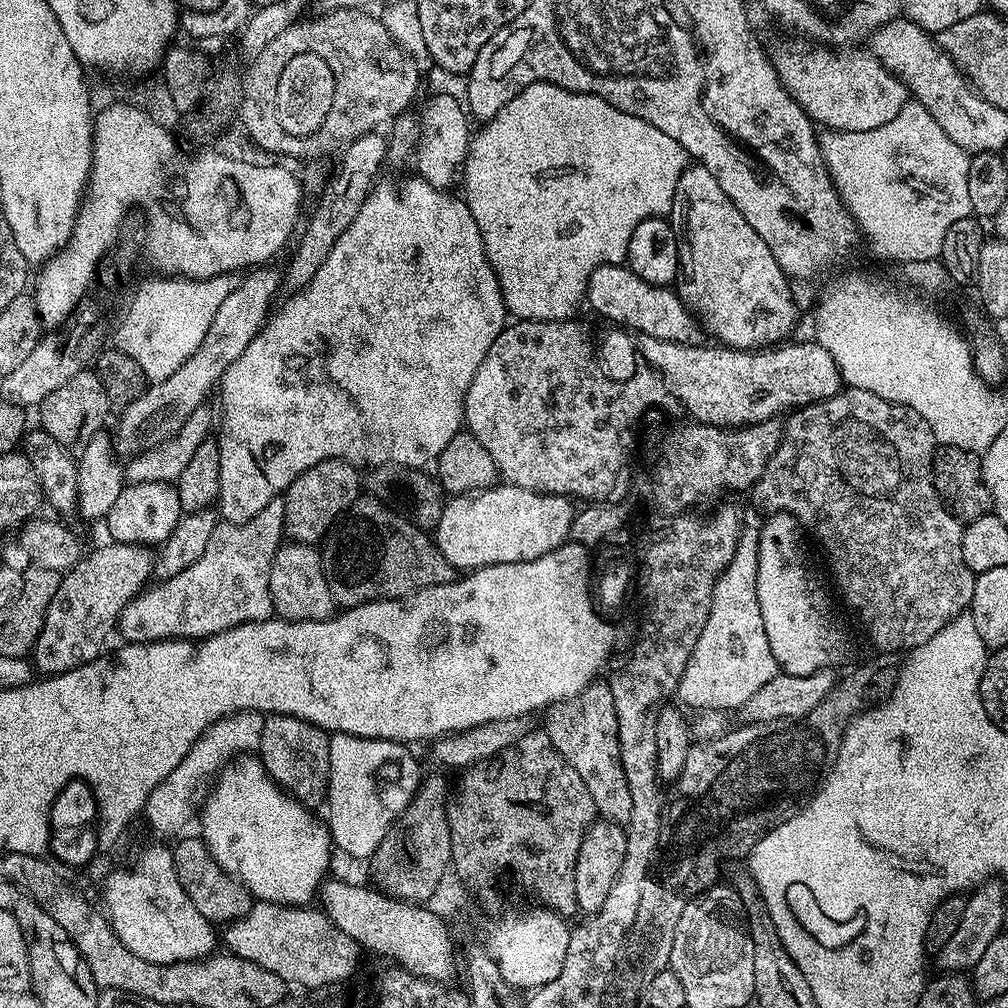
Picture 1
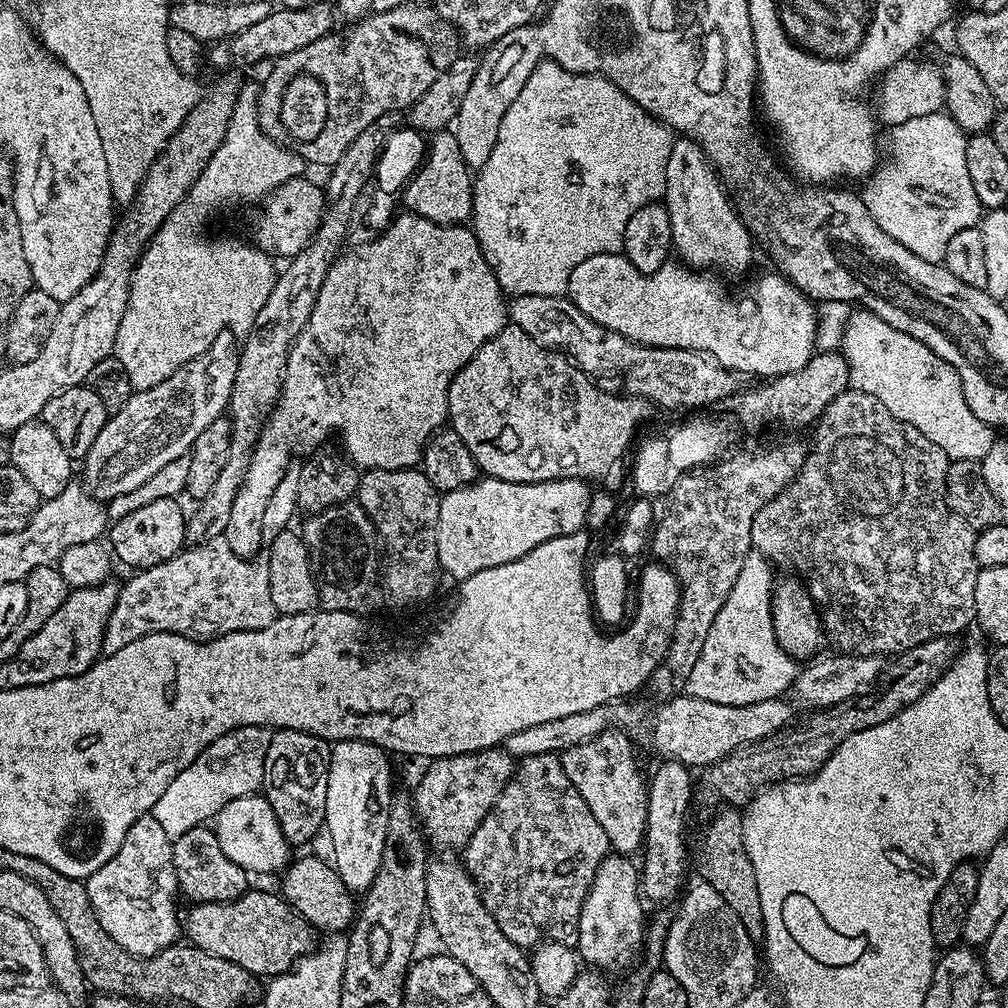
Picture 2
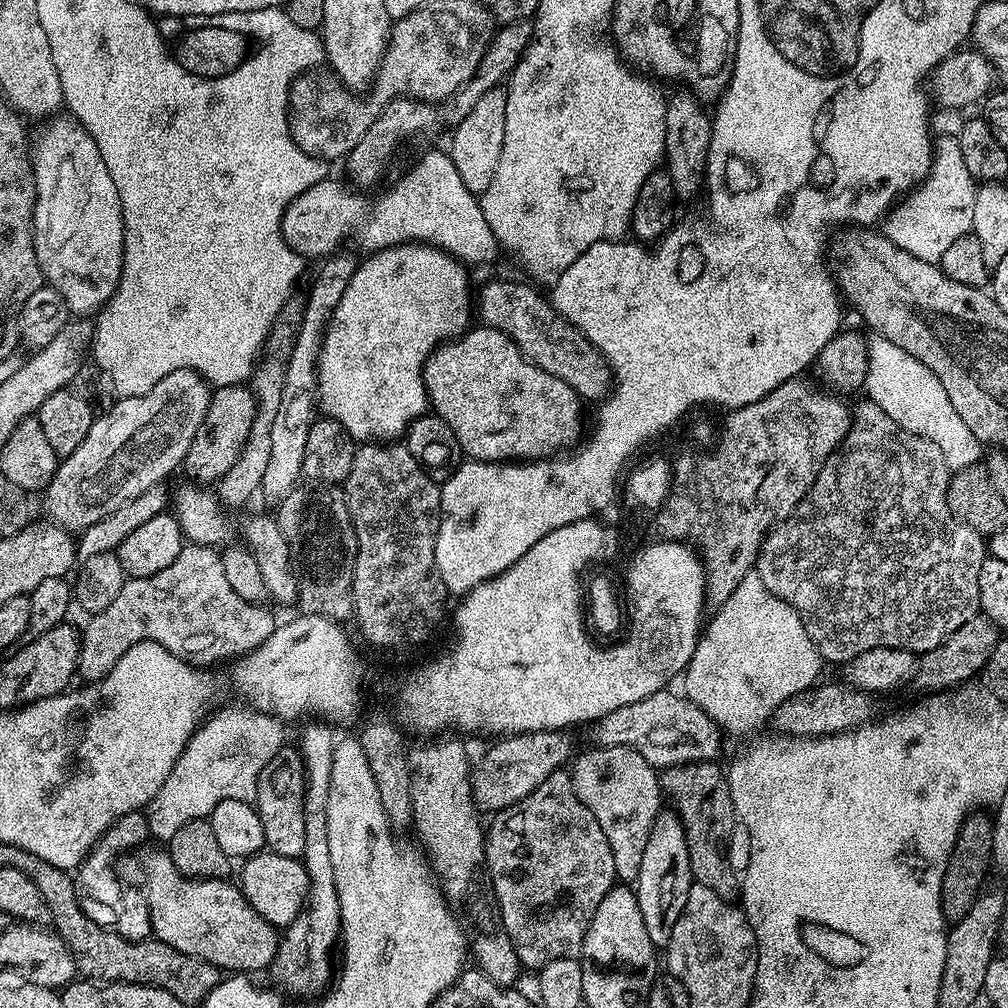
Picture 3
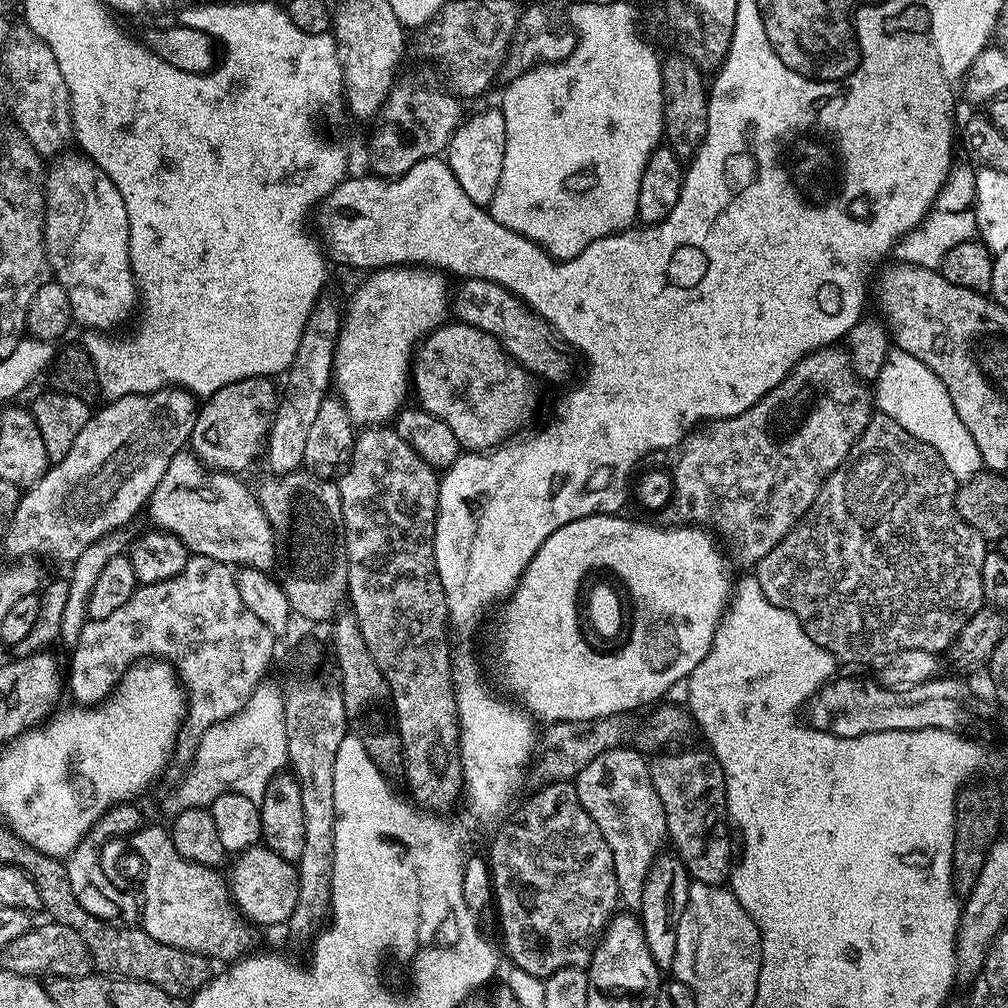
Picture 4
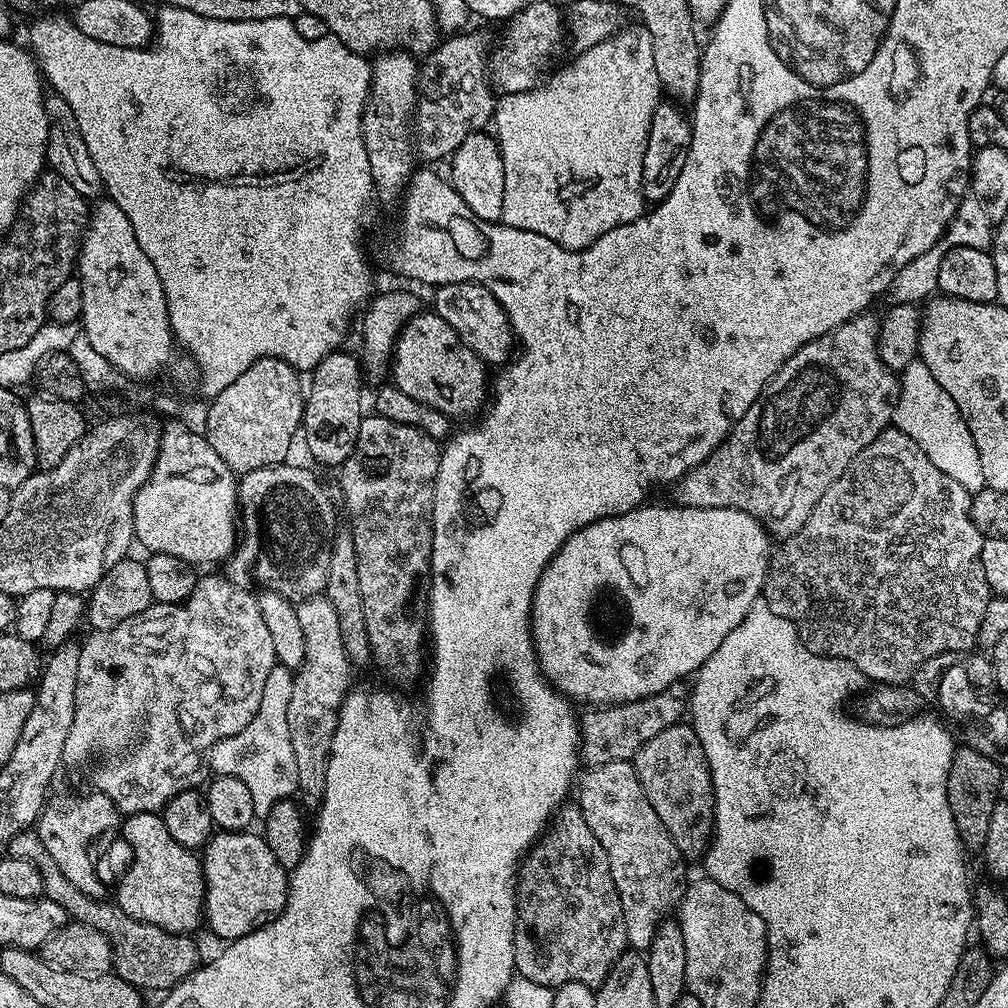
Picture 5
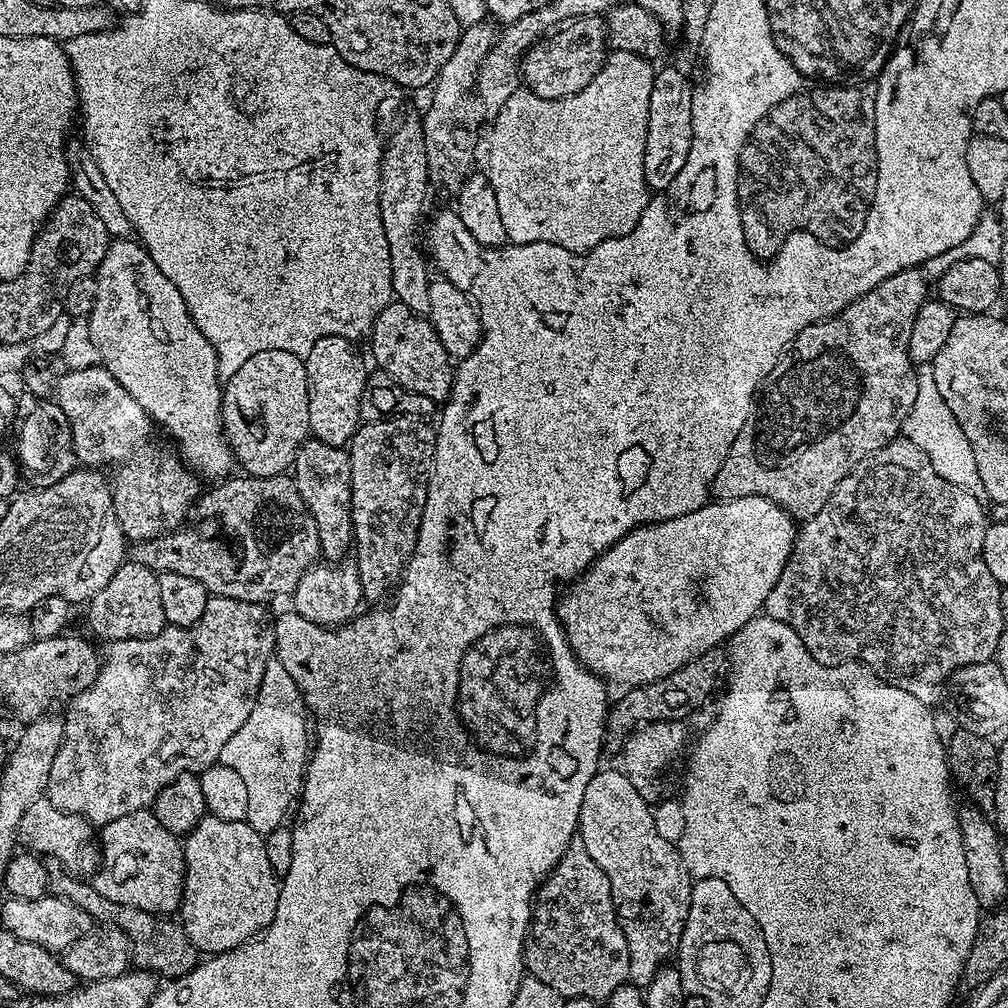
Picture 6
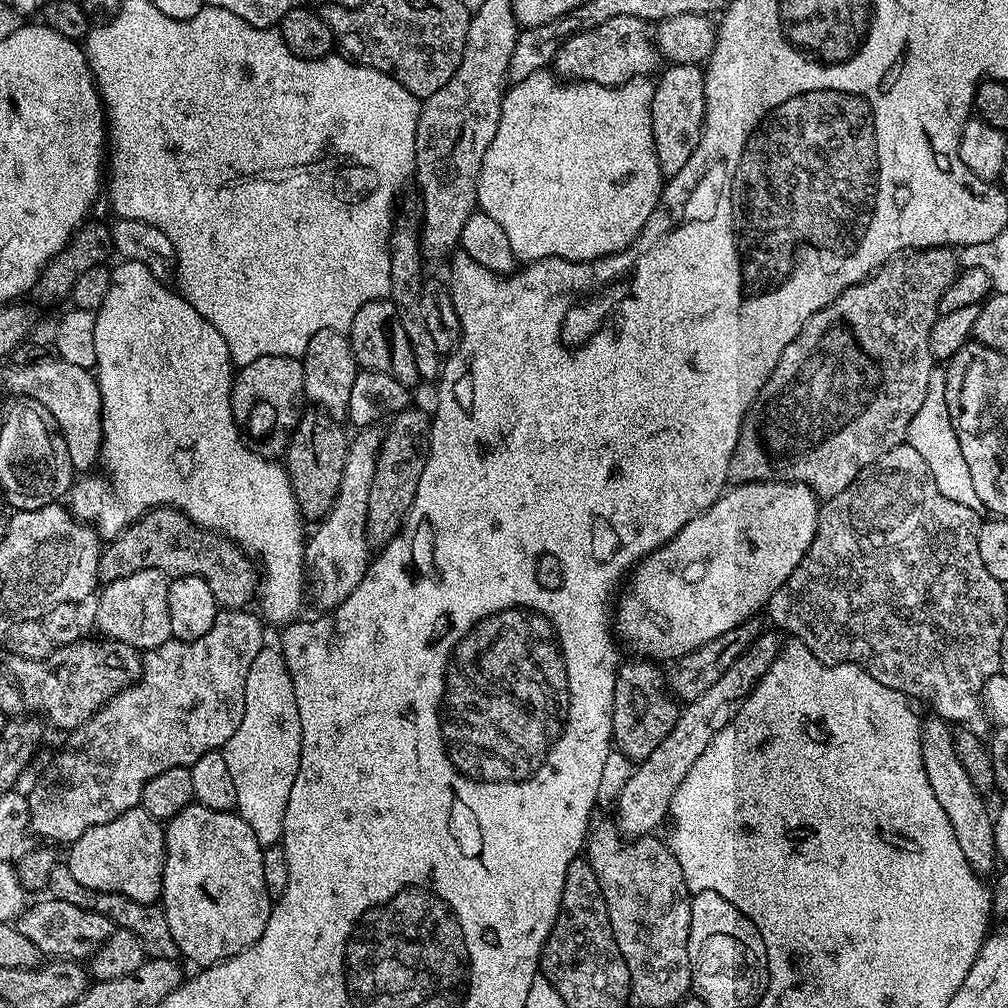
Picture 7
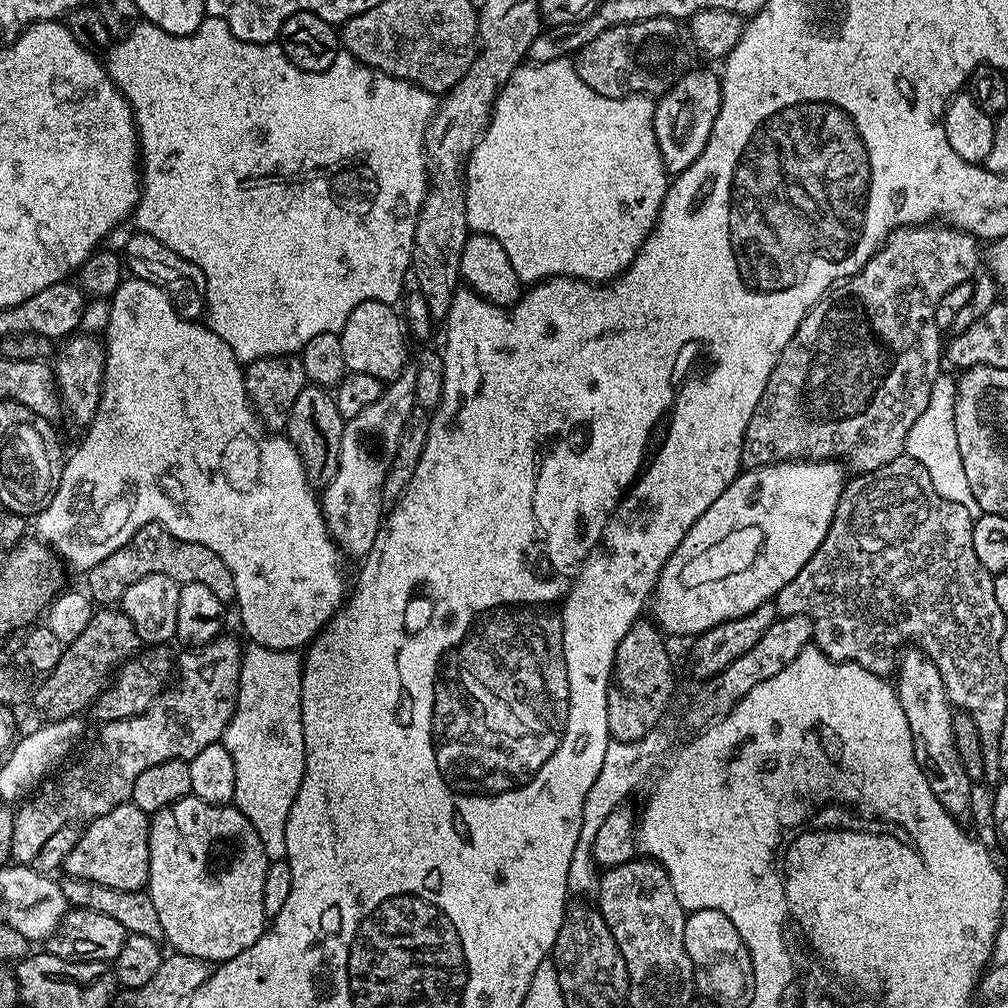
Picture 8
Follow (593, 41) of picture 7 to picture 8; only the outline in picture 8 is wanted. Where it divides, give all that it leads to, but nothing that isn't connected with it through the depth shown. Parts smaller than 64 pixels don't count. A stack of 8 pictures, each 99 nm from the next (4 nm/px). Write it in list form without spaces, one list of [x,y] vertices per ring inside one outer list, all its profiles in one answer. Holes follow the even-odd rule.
[[[650,18],[646,22],[634,22],[633,24],[619,24],[594,38],[580,52],[575,53],[574,63],[582,82],[590,86],[603,96],[619,98],[619,96],[651,96],[659,97],[669,92],[684,77],[684,73],[693,67],[693,49],[690,47],[689,37],[682,29],[681,21],[670,18]]]

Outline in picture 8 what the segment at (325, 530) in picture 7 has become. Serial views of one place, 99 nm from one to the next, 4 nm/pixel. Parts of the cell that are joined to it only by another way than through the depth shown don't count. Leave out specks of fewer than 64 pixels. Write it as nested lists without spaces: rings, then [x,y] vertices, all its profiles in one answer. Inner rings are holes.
[[[405,370],[381,391],[378,402],[366,406],[362,414],[354,414],[354,418],[345,423],[338,453],[338,472],[322,492],[322,511],[328,534],[345,557],[368,556],[374,538],[378,538],[378,530],[386,515],[386,474],[394,462],[394,454],[398,454],[404,427],[415,407],[416,374]]]

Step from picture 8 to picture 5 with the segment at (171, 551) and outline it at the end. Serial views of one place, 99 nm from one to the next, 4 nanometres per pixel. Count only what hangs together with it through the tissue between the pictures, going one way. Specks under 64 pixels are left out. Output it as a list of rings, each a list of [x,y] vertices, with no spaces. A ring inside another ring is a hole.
[[[293,462],[271,464],[243,473],[238,480],[238,508],[242,513],[242,532],[249,536],[248,544],[237,543],[236,551],[227,561],[226,575],[238,586],[248,588],[248,563],[256,556],[256,580],[261,589],[279,592],[289,598],[307,598],[321,595],[327,589],[330,574],[332,543],[338,531],[336,508],[320,480],[308,468],[299,468]]]

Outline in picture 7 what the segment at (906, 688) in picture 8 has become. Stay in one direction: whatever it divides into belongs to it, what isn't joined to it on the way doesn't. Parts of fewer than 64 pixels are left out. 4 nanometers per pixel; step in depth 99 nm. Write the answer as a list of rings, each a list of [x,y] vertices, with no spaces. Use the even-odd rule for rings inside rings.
[[[935,714],[925,715],[920,721],[920,749],[922,750],[922,764],[926,766],[926,778],[930,778],[930,790],[934,790],[934,798],[938,798],[942,810],[946,810],[946,818],[950,818],[950,826],[954,826],[954,838],[958,838],[958,847],[962,849],[962,855],[966,862],[970,862],[972,869],[978,874],[985,874],[992,867],[997,867],[998,857],[994,846],[994,816],[984,805],[985,797],[976,789],[974,782],[970,782],[970,774],[966,774],[966,766],[958,762],[958,753],[954,751],[952,734],[954,728],[948,721]]]

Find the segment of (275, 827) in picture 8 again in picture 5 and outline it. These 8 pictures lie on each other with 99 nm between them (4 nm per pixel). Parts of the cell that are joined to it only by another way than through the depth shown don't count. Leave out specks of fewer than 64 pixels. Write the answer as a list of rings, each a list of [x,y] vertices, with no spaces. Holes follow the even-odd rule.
[[[277,662],[266,677],[266,686],[262,690],[262,702],[258,714],[238,734],[222,738],[213,746],[210,753],[210,768],[216,776],[233,776],[246,782],[250,798],[254,798],[254,810],[257,817],[263,818],[278,802],[295,797],[298,792],[298,766],[294,763],[294,746],[290,746],[290,722],[286,722],[286,710],[290,706],[290,693],[294,690],[294,672],[284,664]]]

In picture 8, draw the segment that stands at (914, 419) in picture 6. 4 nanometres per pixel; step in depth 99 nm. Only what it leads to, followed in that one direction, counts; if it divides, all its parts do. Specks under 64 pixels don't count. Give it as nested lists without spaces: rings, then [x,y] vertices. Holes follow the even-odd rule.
[[[941,374],[930,390],[930,402],[926,402],[926,410],[918,414],[918,422],[910,426],[910,434],[904,443],[906,455],[920,463],[920,471],[930,478],[930,486],[946,502],[958,502],[974,518],[981,515],[978,502],[974,498],[974,490],[970,490],[970,482],[966,482],[966,470],[962,470],[962,454],[958,454],[958,430],[954,430],[954,398],[956,397],[955,375]]]

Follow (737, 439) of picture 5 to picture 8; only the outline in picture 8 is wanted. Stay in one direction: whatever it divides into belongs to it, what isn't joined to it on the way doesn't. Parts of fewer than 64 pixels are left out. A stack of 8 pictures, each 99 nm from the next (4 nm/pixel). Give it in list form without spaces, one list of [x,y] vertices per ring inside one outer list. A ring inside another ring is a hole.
[[[929,222],[927,224],[910,224],[902,228],[893,228],[892,233],[885,238],[879,250],[872,255],[858,270],[846,280],[841,280],[806,314],[806,318],[798,326],[794,338],[786,342],[780,352],[778,362],[766,382],[766,390],[762,390],[762,398],[746,426],[746,434],[742,442],[741,465],[745,469],[761,468],[767,464],[782,464],[797,460],[831,460],[839,458],[848,460],[847,467],[856,474],[875,474],[887,469],[894,458],[905,455],[904,443],[910,434],[910,426],[918,422],[918,414],[926,410],[926,402],[930,402],[930,390],[934,382],[942,374],[942,329],[936,325],[936,311],[938,302],[946,294],[946,290],[954,290],[954,286],[969,283],[977,275],[976,263],[981,263],[982,252],[978,249],[978,241],[970,232],[963,232],[961,228],[951,227],[943,222]]]

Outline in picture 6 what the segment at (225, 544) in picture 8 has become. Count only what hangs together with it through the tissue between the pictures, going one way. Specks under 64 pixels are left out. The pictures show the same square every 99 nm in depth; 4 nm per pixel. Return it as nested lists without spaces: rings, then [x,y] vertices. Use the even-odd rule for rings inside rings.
[[[136,238],[113,239],[94,275],[98,298],[94,298],[94,310],[86,317],[86,327],[99,363],[114,374],[122,390],[126,390],[126,394],[146,410],[153,425],[160,427],[161,424],[180,443],[179,459],[193,473],[201,477],[227,477],[233,471],[234,457],[224,439],[224,423],[220,417],[222,381],[217,358],[210,342],[206,342],[198,326],[194,326],[186,302],[182,302],[182,294],[178,294],[178,286],[158,270],[154,258]]]

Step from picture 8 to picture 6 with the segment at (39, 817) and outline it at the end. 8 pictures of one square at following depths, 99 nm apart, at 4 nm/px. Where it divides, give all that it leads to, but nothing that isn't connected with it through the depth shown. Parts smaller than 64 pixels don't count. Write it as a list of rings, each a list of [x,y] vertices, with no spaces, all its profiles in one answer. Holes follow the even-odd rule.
[[[209,595],[206,610],[202,610],[202,618],[198,618],[198,622],[194,622],[194,626],[189,628],[165,626],[162,631],[153,636],[107,641],[102,648],[98,678],[94,678],[94,682],[87,690],[79,692],[74,697],[67,709],[67,711],[69,710],[68,716],[63,717],[64,740],[60,743],[58,754],[54,754],[54,766],[50,766],[46,798],[50,802],[54,802],[54,806],[58,806],[58,810],[78,814],[93,826],[103,826],[114,822],[114,818],[122,818],[122,814],[151,809],[158,794],[167,784],[174,782],[174,778],[187,772],[197,774],[205,772],[211,764],[217,763],[222,746],[226,746],[226,742],[230,742],[230,738],[234,738],[234,734],[238,734],[242,722],[246,722],[246,718],[250,718],[250,710],[254,710],[256,695],[262,686],[264,671],[268,668],[268,661],[274,656],[276,629],[270,616],[268,620],[268,612],[264,608],[267,607],[263,603],[251,604],[250,602],[238,602],[238,598]]]

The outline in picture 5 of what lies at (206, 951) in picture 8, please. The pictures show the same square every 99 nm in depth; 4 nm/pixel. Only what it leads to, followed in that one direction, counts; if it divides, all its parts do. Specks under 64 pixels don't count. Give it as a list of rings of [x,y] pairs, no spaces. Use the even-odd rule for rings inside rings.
[[[217,831],[212,839],[202,849],[202,863],[204,865],[204,914],[206,928],[213,932],[220,942],[231,942],[250,934],[252,929],[263,926],[273,918],[279,916],[280,911],[288,901],[289,873],[274,858],[270,846],[266,846],[263,835],[255,831],[243,832]]]

